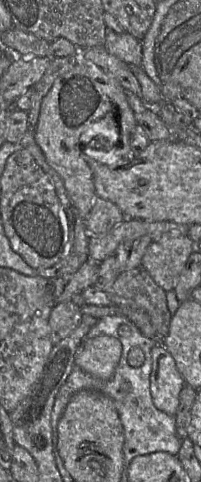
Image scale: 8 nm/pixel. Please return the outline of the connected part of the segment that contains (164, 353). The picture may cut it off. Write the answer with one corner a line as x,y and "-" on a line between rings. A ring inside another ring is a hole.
156,344
150,356
152,358
150,374
152,402
158,410
175,416
179,407
179,396
185,386
184,378
163,344

